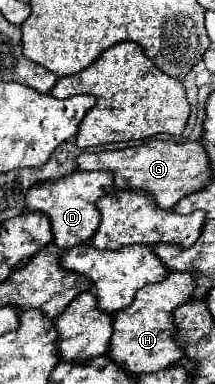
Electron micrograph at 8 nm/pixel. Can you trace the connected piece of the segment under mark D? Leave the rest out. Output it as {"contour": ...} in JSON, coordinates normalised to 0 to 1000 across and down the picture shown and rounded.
{"contour":[[[349,445],[274,471],[219,471],[144,487],[116,508],[135,549],[191,549],[228,560],[247,596],[247,633],[284,648],[321,648],[414,628],[470,576],[442,523],[526,492],[526,451],[507,445]]]}

